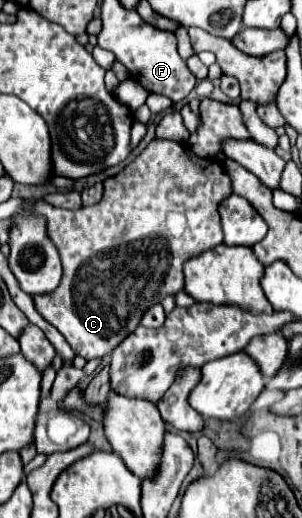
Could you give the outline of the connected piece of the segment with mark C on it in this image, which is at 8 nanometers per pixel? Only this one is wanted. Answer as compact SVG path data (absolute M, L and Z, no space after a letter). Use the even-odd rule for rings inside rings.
M167 139L151 141L119 175L109 177L99 203L81 207L77 211L49 205L47 201L35 201L31 213L45 217L47 235L55 243L63 268L59 287L51 293L35 295L35 309L69 341L73 351L85 359L105 359L113 349L139 325L143 313L161 303L165 297L183 291L185 275L183 263L217 247L223 241L217 205L231 195L231 181L223 165L217 159L195 157L189 145ZM181 213L187 219L185 229L167 229L167 217ZM89 261L89 285L81 277L85 275Z

